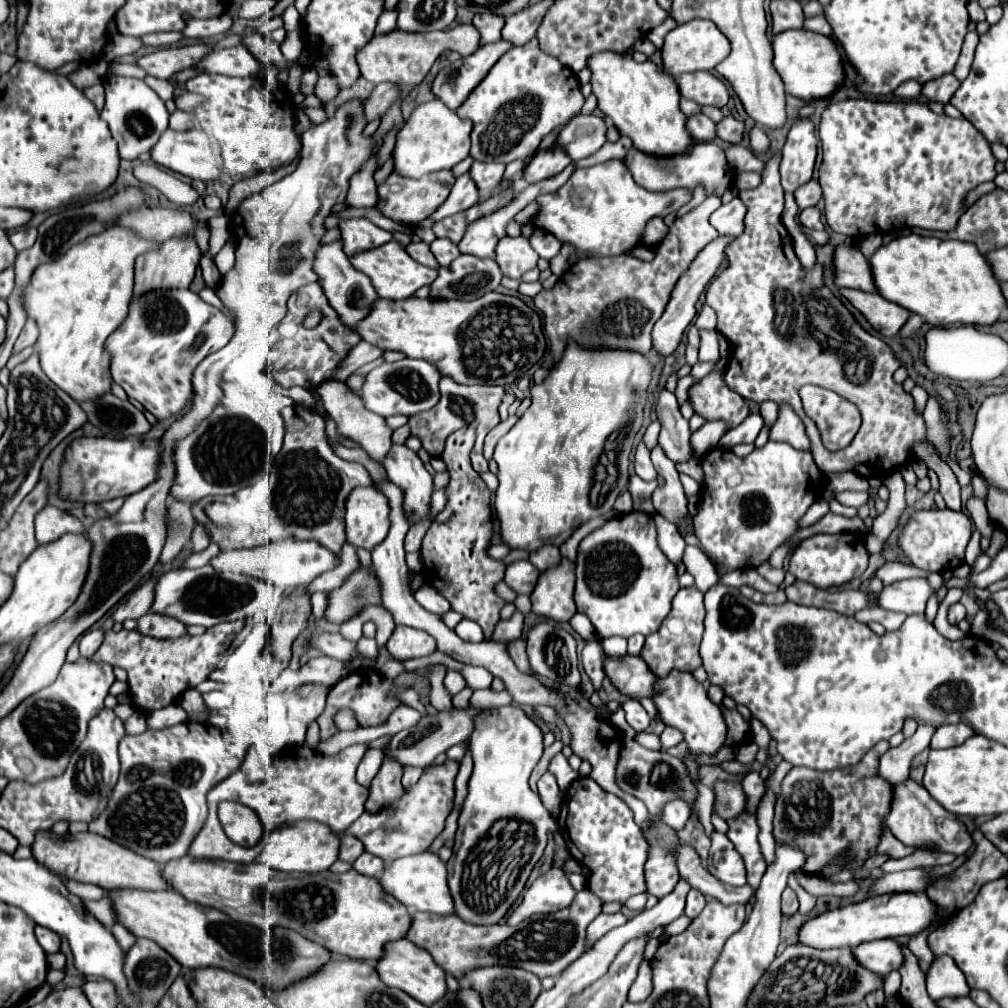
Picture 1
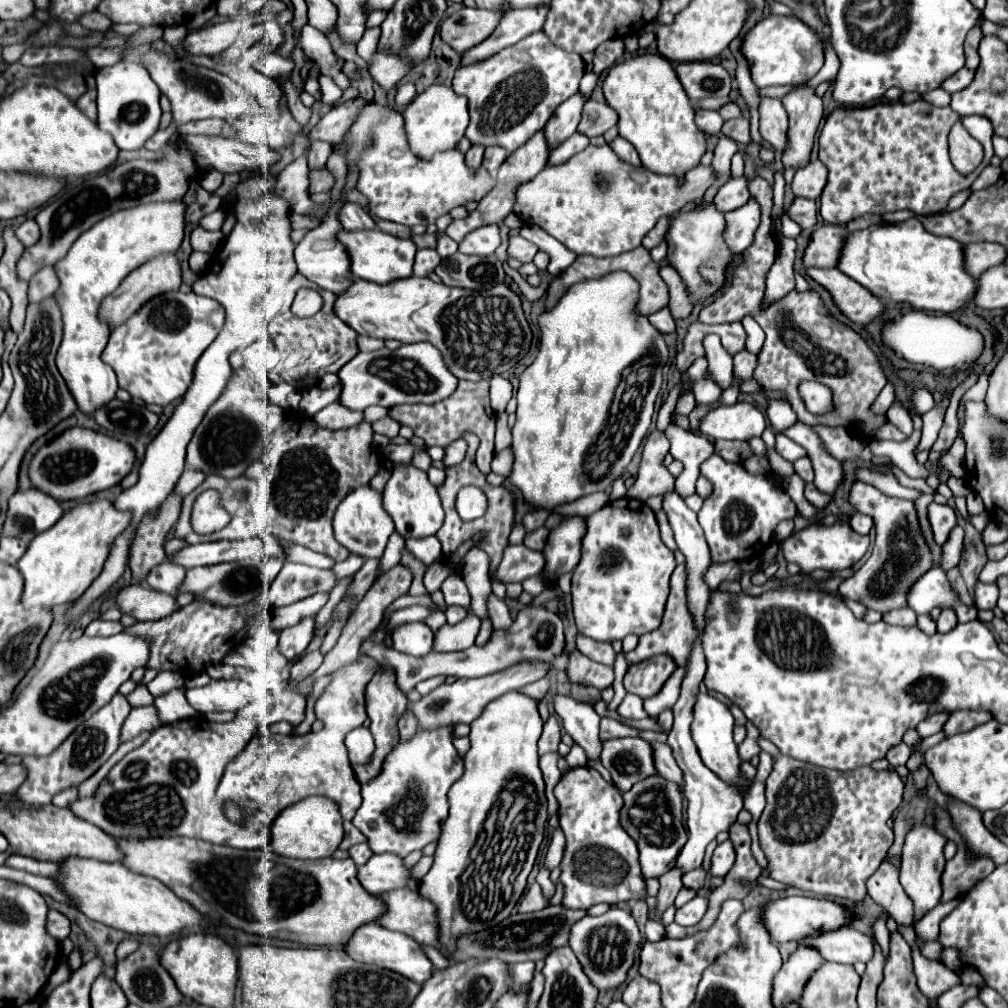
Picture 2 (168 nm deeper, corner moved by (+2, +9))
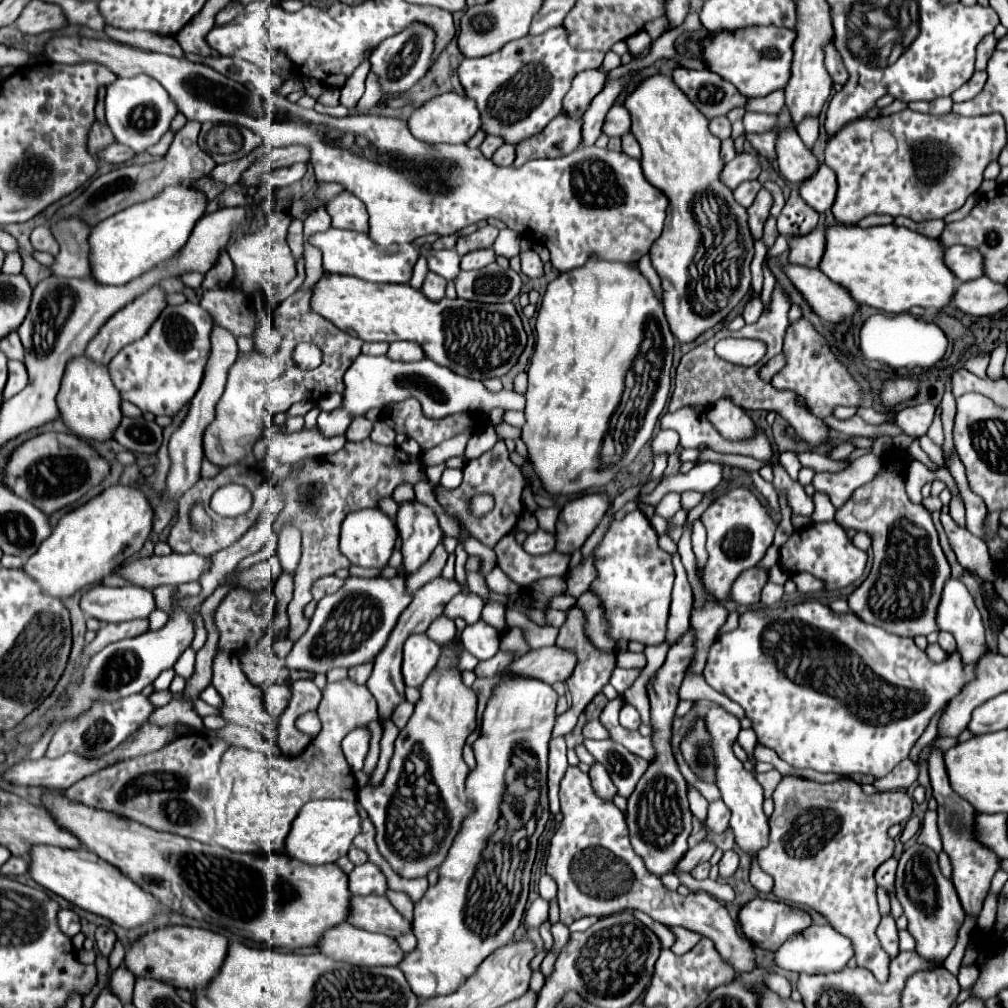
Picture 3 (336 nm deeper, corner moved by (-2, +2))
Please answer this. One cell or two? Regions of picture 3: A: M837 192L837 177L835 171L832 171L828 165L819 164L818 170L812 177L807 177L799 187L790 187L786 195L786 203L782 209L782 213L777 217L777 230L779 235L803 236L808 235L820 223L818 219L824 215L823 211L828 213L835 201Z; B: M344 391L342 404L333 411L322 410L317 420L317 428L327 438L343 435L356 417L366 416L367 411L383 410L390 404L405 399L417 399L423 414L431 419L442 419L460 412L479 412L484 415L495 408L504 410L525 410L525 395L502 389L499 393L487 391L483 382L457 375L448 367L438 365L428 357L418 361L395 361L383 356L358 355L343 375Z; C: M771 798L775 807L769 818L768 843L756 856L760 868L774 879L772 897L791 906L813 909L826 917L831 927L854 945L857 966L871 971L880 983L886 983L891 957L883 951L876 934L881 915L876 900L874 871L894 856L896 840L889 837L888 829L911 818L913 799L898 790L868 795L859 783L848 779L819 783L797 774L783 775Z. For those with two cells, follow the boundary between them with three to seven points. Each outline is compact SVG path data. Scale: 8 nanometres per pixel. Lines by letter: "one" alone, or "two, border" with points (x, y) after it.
A: two, border (798, 187), (799, 196), (821, 215)
B: one
C: one

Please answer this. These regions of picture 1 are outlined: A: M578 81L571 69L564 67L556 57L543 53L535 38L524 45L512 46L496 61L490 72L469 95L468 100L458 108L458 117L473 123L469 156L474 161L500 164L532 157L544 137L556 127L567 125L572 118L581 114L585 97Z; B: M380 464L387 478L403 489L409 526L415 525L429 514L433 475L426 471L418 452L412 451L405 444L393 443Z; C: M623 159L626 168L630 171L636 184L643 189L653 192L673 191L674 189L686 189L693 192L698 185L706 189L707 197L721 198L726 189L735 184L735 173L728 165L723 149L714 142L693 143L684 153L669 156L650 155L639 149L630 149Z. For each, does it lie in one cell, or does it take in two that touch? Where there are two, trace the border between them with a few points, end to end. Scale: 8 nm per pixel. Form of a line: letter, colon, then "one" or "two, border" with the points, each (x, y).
A: one
B: one
C: one

